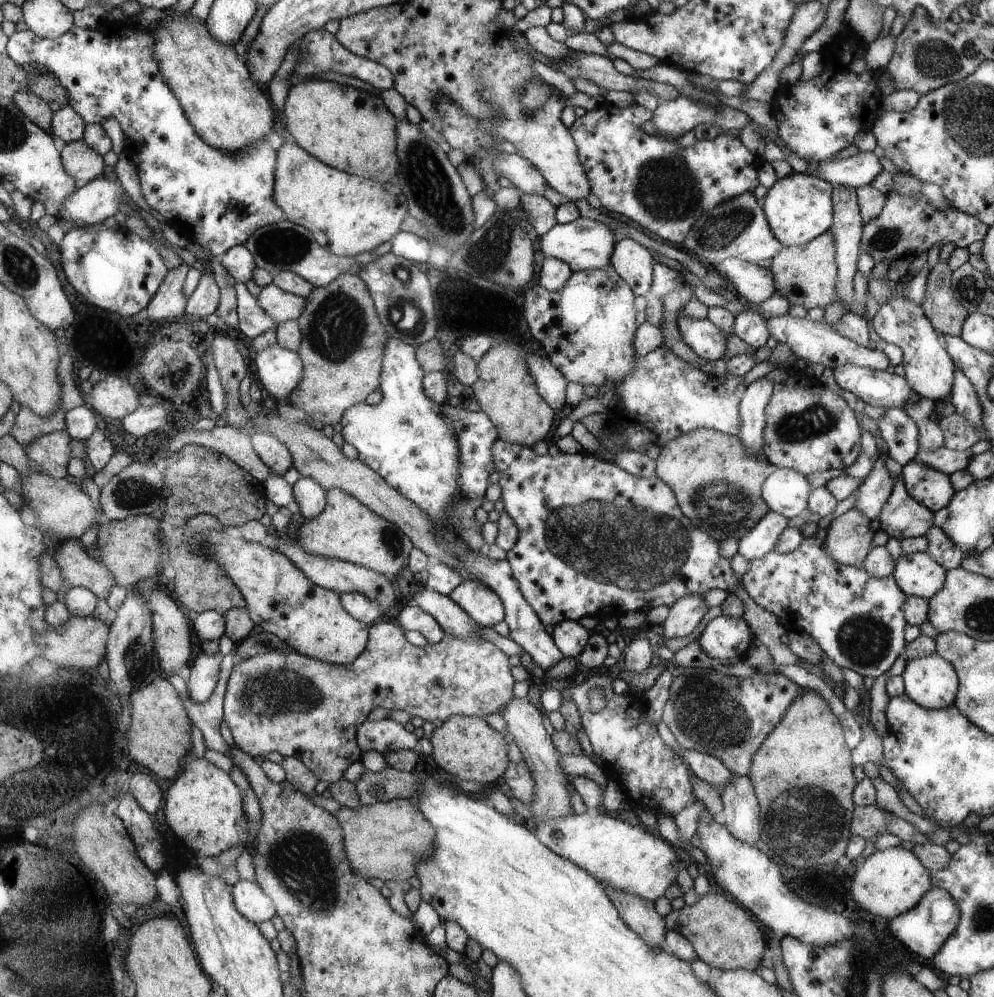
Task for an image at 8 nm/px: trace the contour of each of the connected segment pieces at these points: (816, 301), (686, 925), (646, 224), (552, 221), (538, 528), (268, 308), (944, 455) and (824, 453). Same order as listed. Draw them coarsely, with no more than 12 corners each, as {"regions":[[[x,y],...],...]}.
{"regions":[[[830,229],[786,246],[769,267],[776,291],[807,311],[836,298]],[[706,894],[667,928],[719,970],[754,972],[766,936],[750,912]],[[605,101],[570,126],[606,211],[681,244],[758,186],[735,132],[689,147]],[[524,193],[528,222],[535,236],[558,224],[556,207],[546,197]],[[499,439],[544,626],[742,586],[663,479]],[[272,284],[258,304],[274,322],[298,320],[307,300]],[[920,448],[913,460],[950,476],[966,470],[970,449]],[[794,369],[765,408],[764,454],[808,476],[862,454],[856,414]]]}

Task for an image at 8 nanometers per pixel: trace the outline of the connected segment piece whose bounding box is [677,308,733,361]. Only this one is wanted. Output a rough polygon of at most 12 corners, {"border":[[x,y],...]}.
{"border":[[677,316],[681,339],[701,358],[724,358],[732,333]]}

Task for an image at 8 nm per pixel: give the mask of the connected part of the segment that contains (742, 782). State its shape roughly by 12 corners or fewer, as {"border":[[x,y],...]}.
{"border":[[747,775],[720,790],[720,823],[760,845],[760,805]]}

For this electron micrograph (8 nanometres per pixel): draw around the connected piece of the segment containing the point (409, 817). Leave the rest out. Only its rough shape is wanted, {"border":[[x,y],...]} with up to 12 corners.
{"border":[[414,799],[342,807],[351,868],[418,876],[435,827]]}

